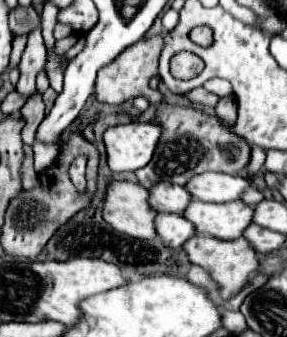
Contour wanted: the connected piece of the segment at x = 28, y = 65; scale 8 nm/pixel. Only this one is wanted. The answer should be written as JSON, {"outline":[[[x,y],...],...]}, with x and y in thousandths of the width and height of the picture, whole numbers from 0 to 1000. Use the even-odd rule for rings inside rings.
{"outline":[[[125,86],[118,98],[105,98],[98,110],[98,134],[91,151],[77,163],[77,181],[63,193],[70,205],[70,240],[56,252],[56,264],[77,282],[111,282],[125,264],[125,223],[153,205],[160,193],[160,134],[146,122],[146,98],[139,86]]]}

